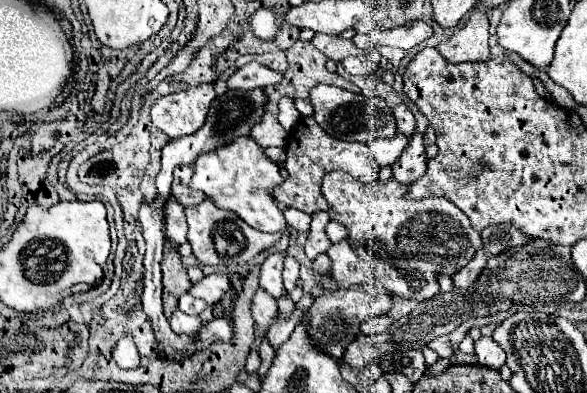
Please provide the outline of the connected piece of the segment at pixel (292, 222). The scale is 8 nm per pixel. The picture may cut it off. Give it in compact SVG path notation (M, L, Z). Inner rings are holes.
M285 208L285 220L297 232L307 232L309 224L311 224L311 216L307 216L301 210L293 210L293 208Z

